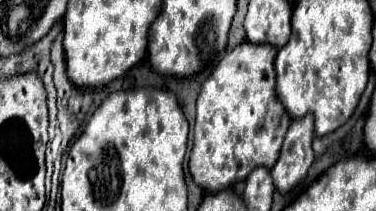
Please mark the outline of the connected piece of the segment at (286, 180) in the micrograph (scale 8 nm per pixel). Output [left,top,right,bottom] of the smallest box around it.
[271,115,313,195]

